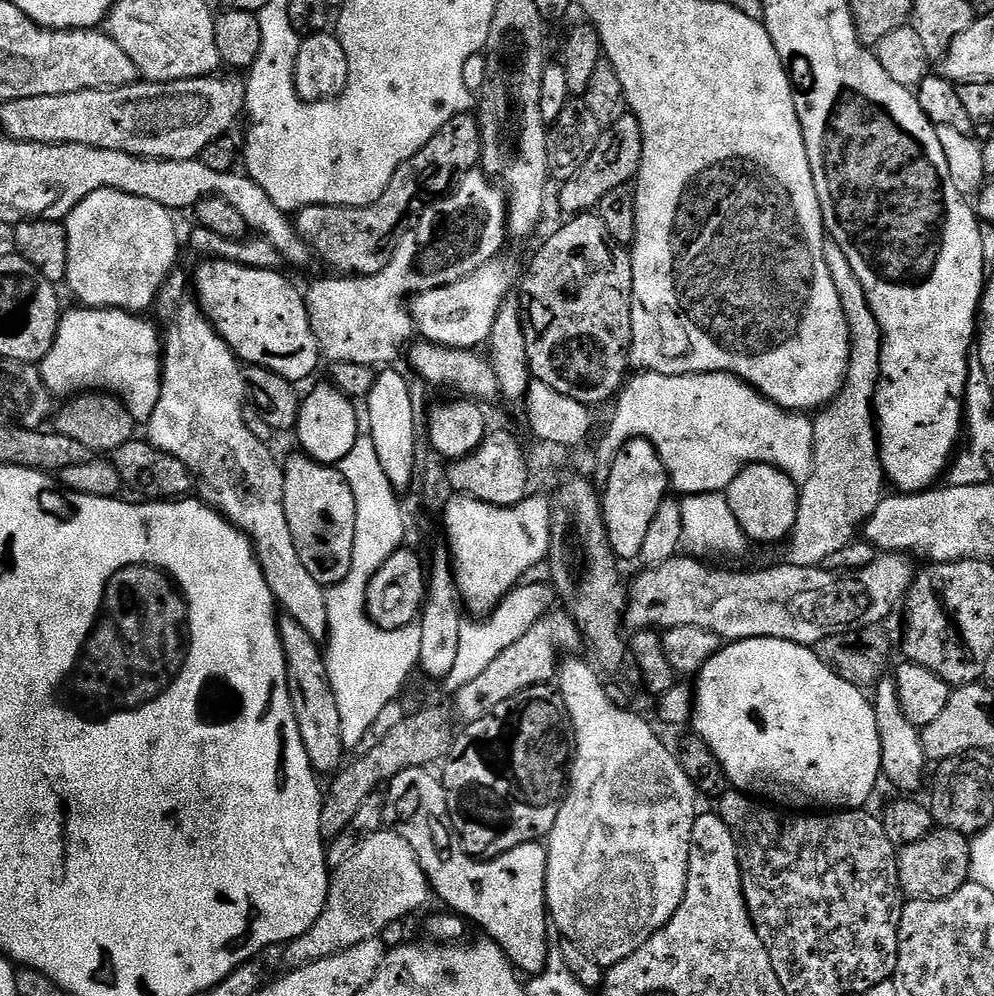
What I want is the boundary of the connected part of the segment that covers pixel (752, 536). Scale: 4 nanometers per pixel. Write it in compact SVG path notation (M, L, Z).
M751 464L730 482L726 495L730 510L734 510L734 518L738 518L738 526L749 541L776 544L791 537L798 518L800 489L782 470L769 464Z

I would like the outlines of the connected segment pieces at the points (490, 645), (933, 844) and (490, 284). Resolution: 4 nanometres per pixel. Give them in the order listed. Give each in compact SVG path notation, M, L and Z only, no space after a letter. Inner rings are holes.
M521 583L507 592L486 618L472 618L472 621L469 619L464 623L458 638L458 658L450 674L442 681L442 687L448 694L455 694L459 688L466 686L466 682L474 682L474 678L478 678L478 674L482 674L482 670L486 670L486 666L490 666L490 662L494 662L494 658L506 650L506 646L514 646L514 642L518 642L518 638L522 638L522 634L526 634L526 630L530 630L530 626L534 626L534 622L541 620L555 605L552 603L557 603L556 590L551 583L528 583Z
M937 827L929 832L926 838L922 838L913 844L903 845L899 849L896 865L898 866L898 878L900 879L900 891L908 900L941 900L950 898L963 884L969 883L972 867L970 866L970 850L972 845L969 837L963 836L958 830Z
M497 258L495 260L491 260L490 262L486 262L481 266L478 270L474 270L467 276L466 278L462 278L458 282L454 282L453 284L445 284L442 288L435 288L434 290L430 290L429 292L417 292L415 295L411 297L410 305L412 304L412 320L416 323L416 328L421 333L419 334L423 339L429 340L431 344L441 344L442 346L446 346L447 348L467 348L469 350L479 349L481 346L479 344L487 345L489 341L492 339L492 327L494 326L494 322L498 316L498 310L504 305L505 300L509 299L511 290L514 288L514 280L512 284L512 272L507 268L506 265L503 264L503 259Z

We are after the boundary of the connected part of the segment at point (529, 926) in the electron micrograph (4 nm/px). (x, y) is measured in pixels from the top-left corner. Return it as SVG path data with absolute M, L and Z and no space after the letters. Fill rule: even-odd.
M413 770L411 772L403 772L397 776L392 777L388 793L383 793L382 799L384 802L384 824L387 825L391 831L398 833L401 838L408 843L410 850L416 852L418 862L424 867L424 873L430 877L430 888L433 893L440 892L440 896L444 900L448 900L447 907L454 910L455 915L470 918L476 924L480 924L480 928L486 934L487 939L495 942L497 946L504 950L508 955L508 961L512 963L513 968L519 970L521 973L527 974L539 973L543 970L545 964L545 956L548 953L547 934L545 932L546 925L546 901L544 898L544 873L546 871L546 848L543 843L537 842L534 844L523 844L518 846L513 852L507 852L501 856L497 856L495 860L477 860L475 858L463 858L464 860L456 860L456 856L452 852L440 852L440 816L436 812L432 812L432 800L428 796L424 796L424 792L420 787L424 784L425 773L420 770Z

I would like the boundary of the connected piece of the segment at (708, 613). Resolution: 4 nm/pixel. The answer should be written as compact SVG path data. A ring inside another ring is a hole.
M886 552L880 555L877 555L875 558L873 558L872 561L870 561L865 568L858 568L855 569L851 574L845 575L843 578L845 580L840 580L837 582L837 584L828 584L825 586L825 588L804 588L800 592L800 576L802 576L802 570L797 564L790 564L787 562L781 562L780 565L777 566L777 568L760 568L757 570L757 572L723 572L722 569L720 568L711 568L710 565L708 564L703 564L702 561L700 560L695 560L700 559L697 558L695 555L692 556L684 556L685 554L678 554L674 558L670 558L670 562L662 562L661 564L657 564L655 566L648 566L645 567L643 570L645 572L640 572L637 574L636 577L633 578L632 584L631 580L630 583L627 585L626 591L628 594L628 607L624 609L624 623L627 625L629 629L632 630L660 630L664 629L667 630L669 628L677 628L678 626L702 626L702 630L706 630L707 632L712 632L716 636L720 637L721 641L724 642L731 642L733 640L749 640L750 638L778 638L779 640L785 640L786 642L794 642L795 644L802 644L805 646L815 646L818 644L821 644L823 640L826 638L830 638L834 634L842 634L843 632L850 632L854 628L867 628L869 626L880 626L883 625L885 622L883 621L884 619L887 618L888 615L891 614L892 611L895 610L896 608L896 603L903 601L905 597L908 595L908 590L912 586L912 582L914 579L914 567L912 568L912 563L914 563L913 557L911 555L905 554L903 552Z

